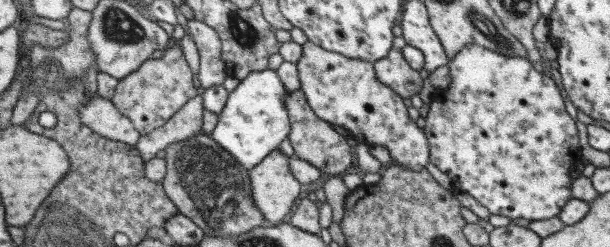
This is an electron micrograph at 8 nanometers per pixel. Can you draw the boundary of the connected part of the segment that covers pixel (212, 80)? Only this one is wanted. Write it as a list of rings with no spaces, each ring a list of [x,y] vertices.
[[[194,19],[187,21],[186,25],[199,55],[200,66],[195,81],[197,86],[205,90],[221,85],[230,73],[220,60],[221,43],[217,33],[213,28]]]

